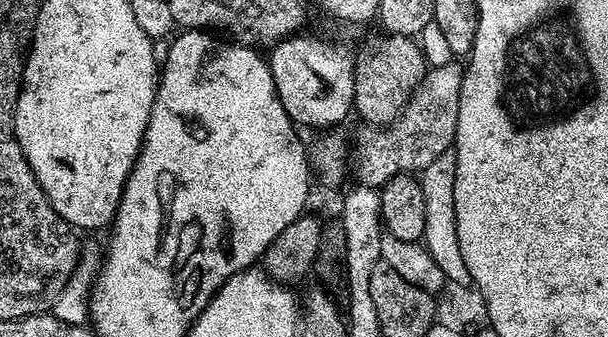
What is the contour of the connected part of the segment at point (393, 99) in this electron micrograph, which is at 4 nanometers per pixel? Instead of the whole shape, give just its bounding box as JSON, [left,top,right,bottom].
[353,34,427,125]

